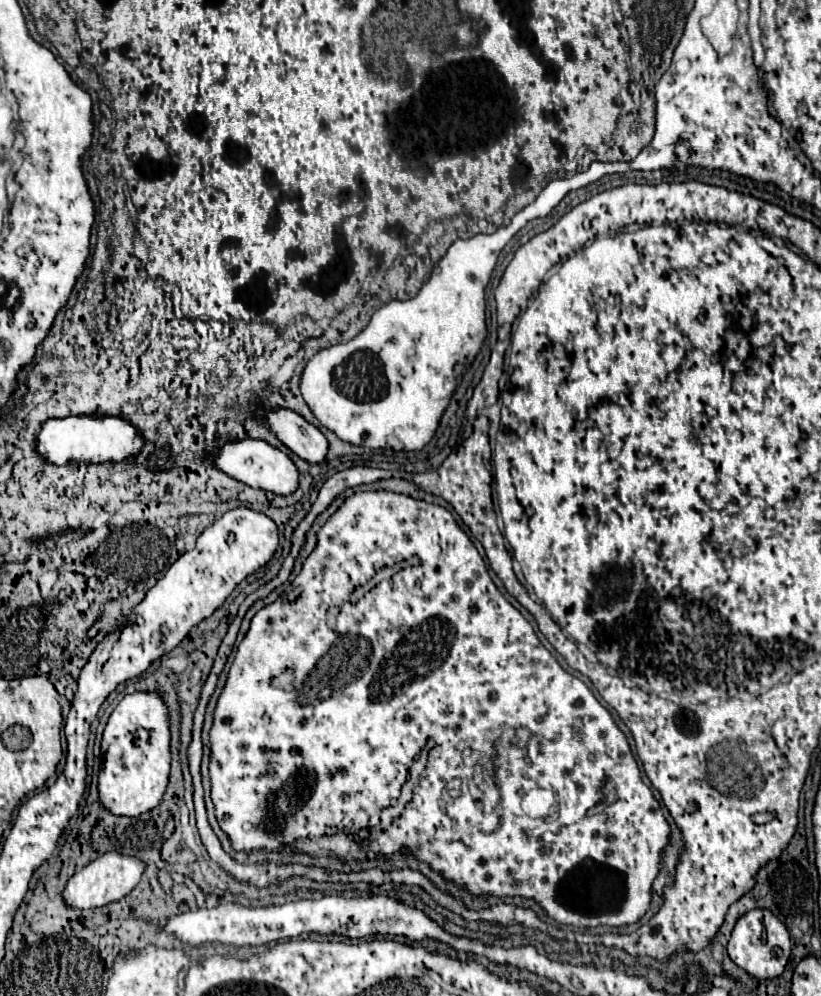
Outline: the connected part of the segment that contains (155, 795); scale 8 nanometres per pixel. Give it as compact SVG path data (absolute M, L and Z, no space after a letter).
M134 692L122 698L102 734L100 804L116 816L140 816L162 800L170 774L168 710L158 694Z

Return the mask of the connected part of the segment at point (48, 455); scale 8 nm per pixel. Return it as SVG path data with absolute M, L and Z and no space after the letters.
M76 414L66 418L48 418L36 434L34 442L34 450L54 466L66 466L70 462L126 462L134 460L144 446L146 438L142 430L138 430L138 426L124 420L122 416L112 414Z

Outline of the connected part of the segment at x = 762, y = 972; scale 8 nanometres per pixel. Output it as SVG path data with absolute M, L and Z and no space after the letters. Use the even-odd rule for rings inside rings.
M750 910L742 918L738 918L732 930L732 936L728 940L728 956L738 968L748 972L756 980L778 978L784 972L786 962L790 958L790 934L770 910Z

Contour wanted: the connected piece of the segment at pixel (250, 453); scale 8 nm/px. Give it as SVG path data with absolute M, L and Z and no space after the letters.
M246 438L242 442L230 440L222 448L214 450L212 462L226 476L230 476L242 484L248 484L252 488L260 488L260 490L266 490L272 494L282 494L282 496L292 494L298 488L298 474L296 474L296 466L292 464L292 460L284 452L280 452L278 448L274 448L262 440L252 440L252 438Z

